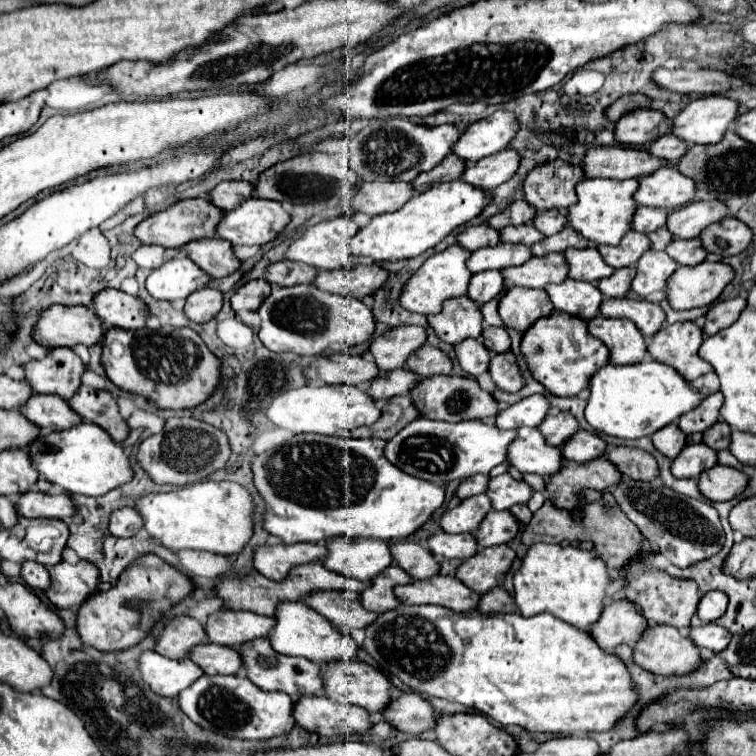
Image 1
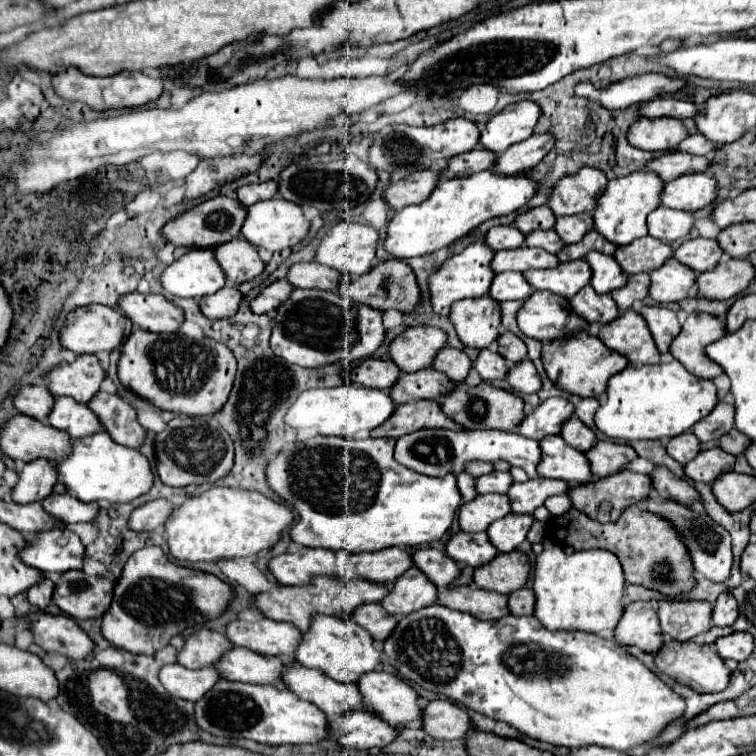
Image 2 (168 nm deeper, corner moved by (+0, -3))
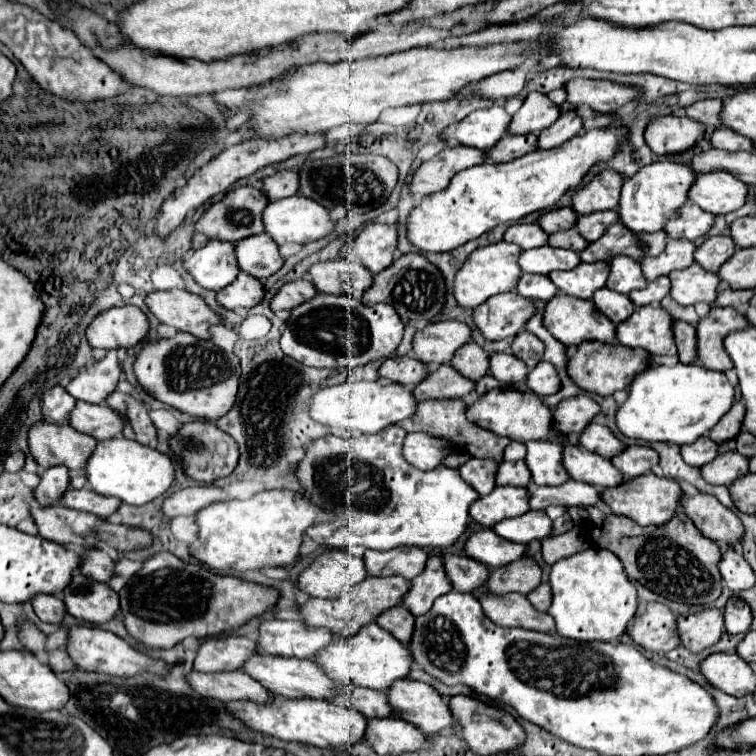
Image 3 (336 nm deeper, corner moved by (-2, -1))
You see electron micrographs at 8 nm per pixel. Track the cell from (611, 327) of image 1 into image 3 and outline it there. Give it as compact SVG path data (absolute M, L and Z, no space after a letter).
M641 306L633 312L633 316L617 326L617 340L623 346L629 348L643 348L653 356L665 356L665 354L677 354L675 338L673 338L673 316L663 310L661 306Z

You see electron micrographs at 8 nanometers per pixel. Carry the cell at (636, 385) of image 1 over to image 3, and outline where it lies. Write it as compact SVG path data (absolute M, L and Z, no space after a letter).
M677 364L677 366L673 366L673 368L669 368L669 366L649 366L645 372L641 372L641 374L635 376L635 380L633 380L633 384L631 384L631 388L629 388L629 400L627 400L623 406L619 406L619 410L617 410L617 426L619 426L619 430L621 430L625 436L629 436L629 438L639 438L639 440L645 440L645 442L671 442L671 444L683 446L683 444L691 444L691 442L695 442L697 438L705 436L705 434L729 412L733 400L735 400L735 390L733 390L733 386L729 384L729 380L727 380L727 376L725 376L723 372L707 370L707 368L703 368L701 364Z

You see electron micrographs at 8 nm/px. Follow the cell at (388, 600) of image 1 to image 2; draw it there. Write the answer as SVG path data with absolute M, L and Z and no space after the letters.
M411 566L403 576L399 576L389 588L387 596L381 600L381 606L395 618L407 616L423 606L429 606L437 600L437 588Z

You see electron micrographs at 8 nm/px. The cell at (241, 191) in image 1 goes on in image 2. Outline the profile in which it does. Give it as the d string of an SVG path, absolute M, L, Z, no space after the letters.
M269 180L263 184L249 184L249 186L239 186L235 190L235 198L249 208L253 202L261 202L261 200L269 200L277 194L277 182Z

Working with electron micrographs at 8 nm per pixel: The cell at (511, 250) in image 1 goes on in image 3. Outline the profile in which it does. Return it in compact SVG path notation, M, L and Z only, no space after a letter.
M541 246L525 250L519 256L519 266L523 272L531 274L551 274L555 270L573 270L581 264L581 258L573 250L553 248L553 246Z

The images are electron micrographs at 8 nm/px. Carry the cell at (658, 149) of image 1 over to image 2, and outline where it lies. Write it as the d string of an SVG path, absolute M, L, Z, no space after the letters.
M691 134L677 146L679 152L699 154L699 156L707 156L707 158L709 158L709 152L713 152L713 148L717 148L717 144L709 144L709 140L705 140L705 136L701 136L701 134Z

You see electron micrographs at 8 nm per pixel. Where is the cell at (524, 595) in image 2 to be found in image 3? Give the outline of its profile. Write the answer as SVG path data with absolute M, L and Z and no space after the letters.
M541 584L539 588L535 588L531 594L527 594L527 598L531 600L531 604L545 612L549 606L551 606L551 586L549 584Z

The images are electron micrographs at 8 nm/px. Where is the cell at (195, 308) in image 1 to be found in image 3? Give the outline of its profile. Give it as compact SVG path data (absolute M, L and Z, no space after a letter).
M241 272L235 282L225 286L223 290L217 292L217 300L221 306L227 310L237 310L237 308L251 308L263 300L263 284L261 280Z

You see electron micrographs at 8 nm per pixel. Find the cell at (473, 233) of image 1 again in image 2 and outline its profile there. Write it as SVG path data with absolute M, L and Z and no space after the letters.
M493 226L485 234L485 244L497 252L497 250L507 250L507 248L519 248L523 244L525 234L519 232L513 226Z

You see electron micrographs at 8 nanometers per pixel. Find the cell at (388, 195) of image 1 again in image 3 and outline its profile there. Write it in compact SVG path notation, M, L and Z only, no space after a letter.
M447 146L431 160L423 162L419 170L413 174L411 192L419 200L427 194L443 190L451 178L471 166L483 164L487 160L487 152L471 146Z

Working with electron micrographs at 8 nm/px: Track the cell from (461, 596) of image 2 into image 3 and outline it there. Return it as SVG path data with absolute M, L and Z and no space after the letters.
M485 594L481 598L483 612L499 626L525 628L555 634L555 620L547 612L539 612L523 594Z

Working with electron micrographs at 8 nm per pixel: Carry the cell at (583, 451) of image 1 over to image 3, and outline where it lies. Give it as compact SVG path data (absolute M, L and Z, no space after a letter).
M629 446L623 454L615 456L611 462L615 464L617 470L625 474L627 480L633 480L637 476L651 472L651 468L659 464L659 454L647 446Z

